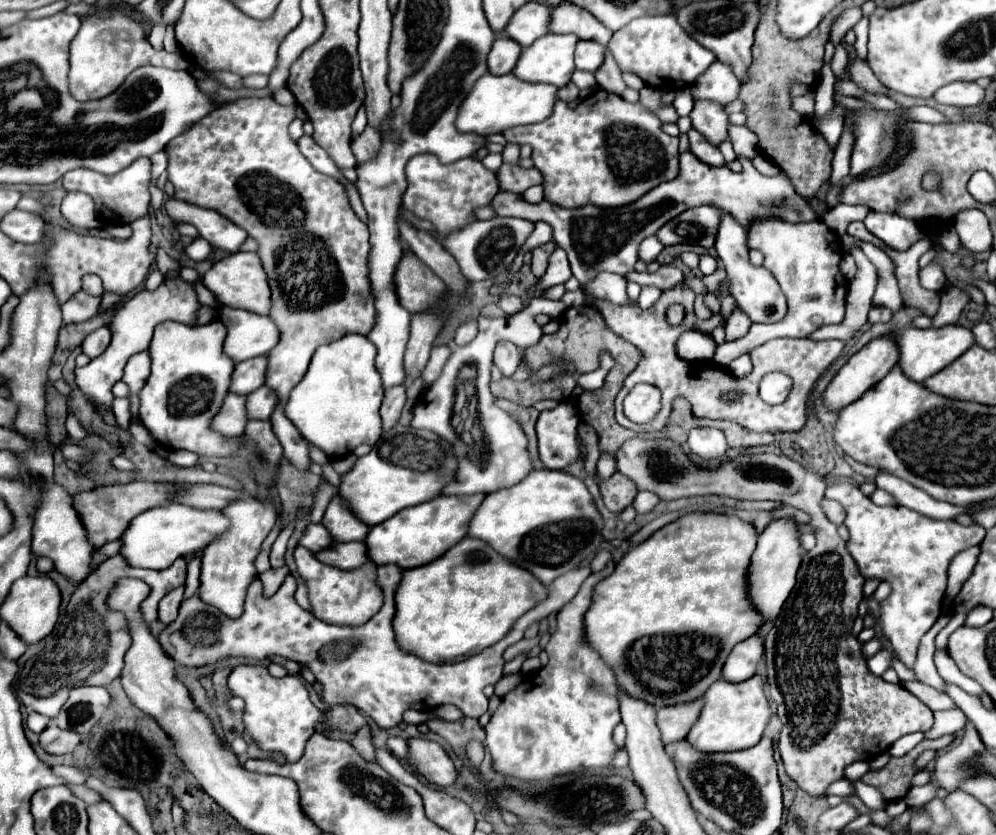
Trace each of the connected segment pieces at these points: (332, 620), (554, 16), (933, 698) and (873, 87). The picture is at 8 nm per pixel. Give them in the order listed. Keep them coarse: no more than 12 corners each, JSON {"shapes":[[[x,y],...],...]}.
{"shapes":[[[294,550],[312,614],[366,624],[382,606],[367,563],[353,570]],[[570,2],[552,8],[548,30],[606,46],[612,32]],[[904,682],[932,710],[952,708],[948,694],[922,682]],[[854,60],[850,78],[872,94],[888,90],[866,64]]]}

